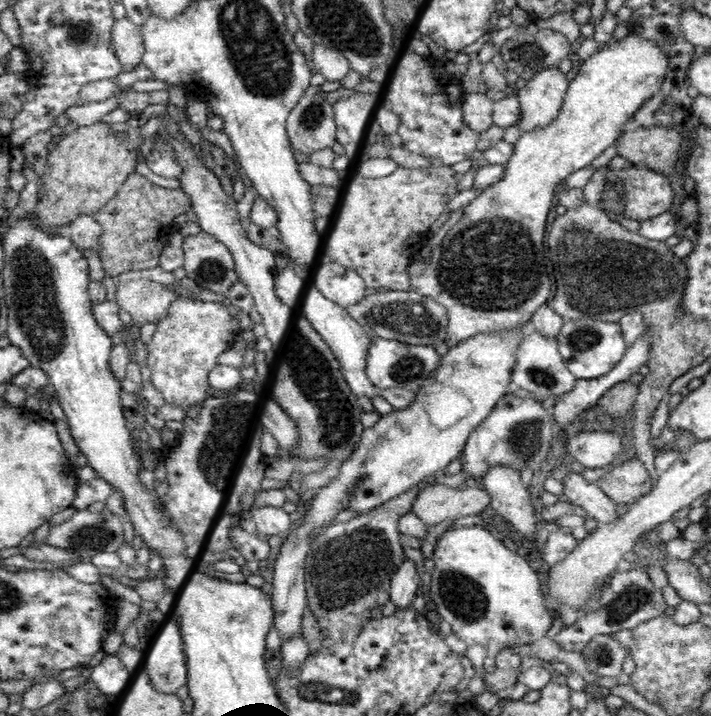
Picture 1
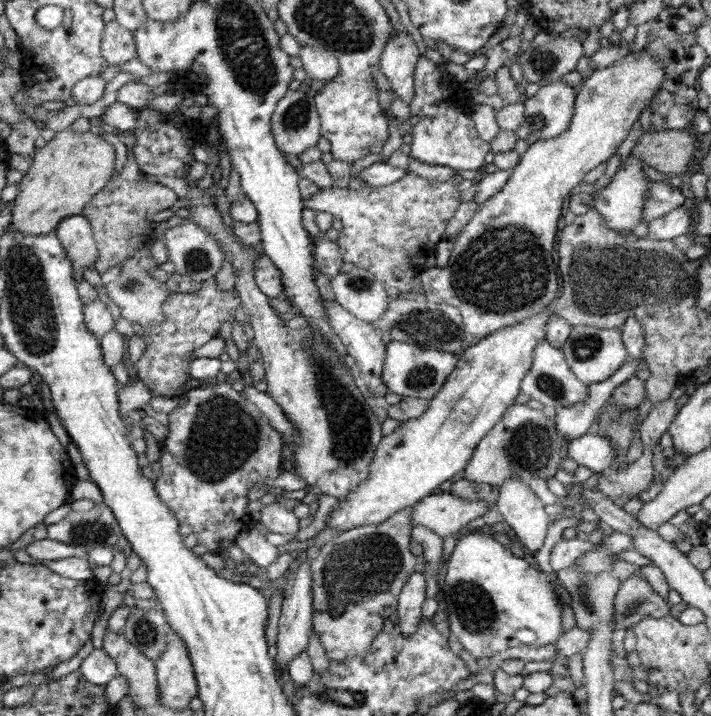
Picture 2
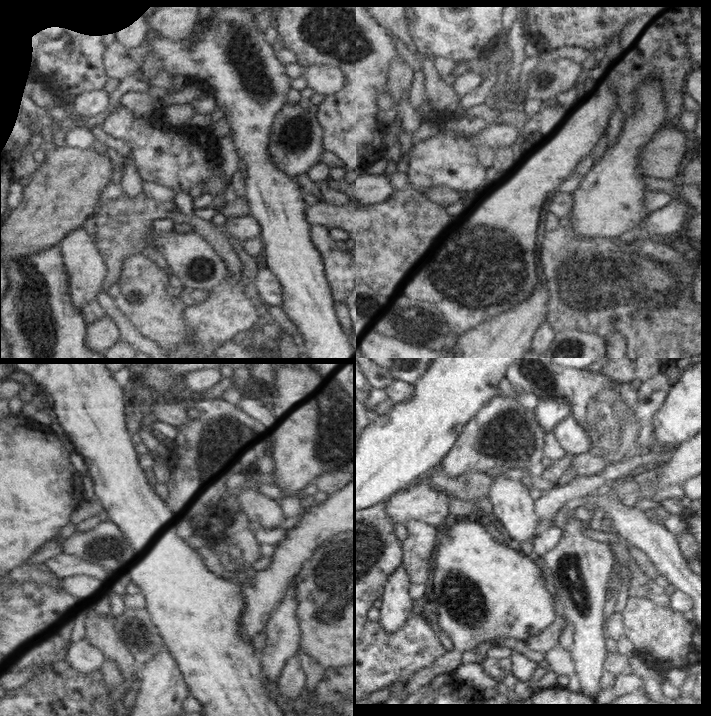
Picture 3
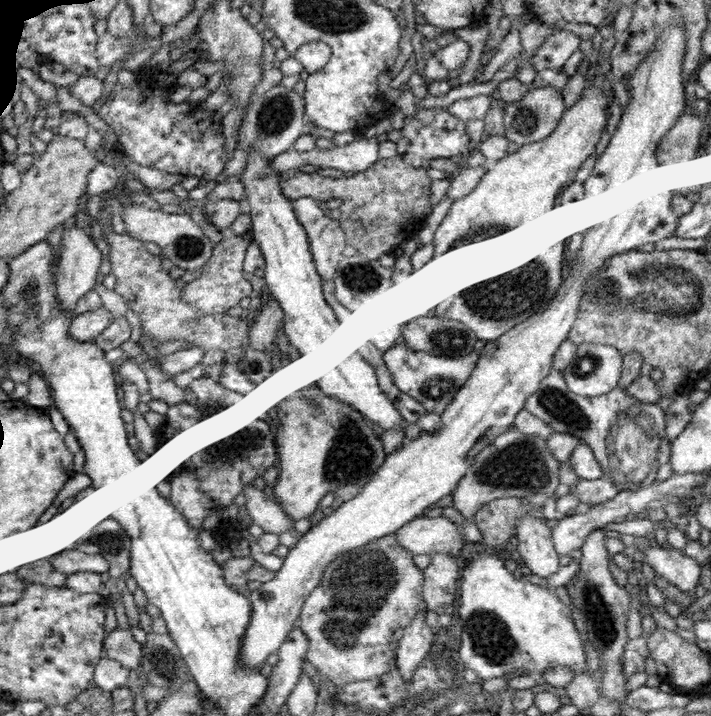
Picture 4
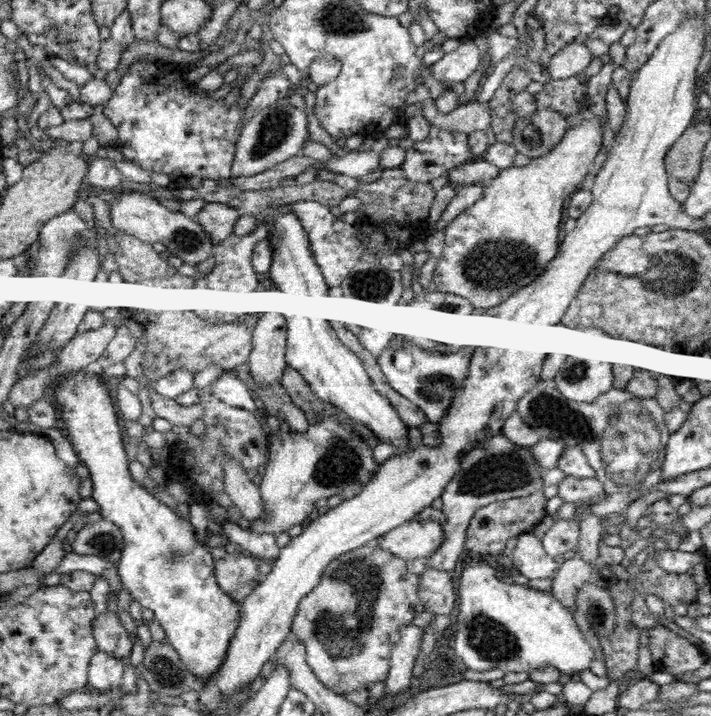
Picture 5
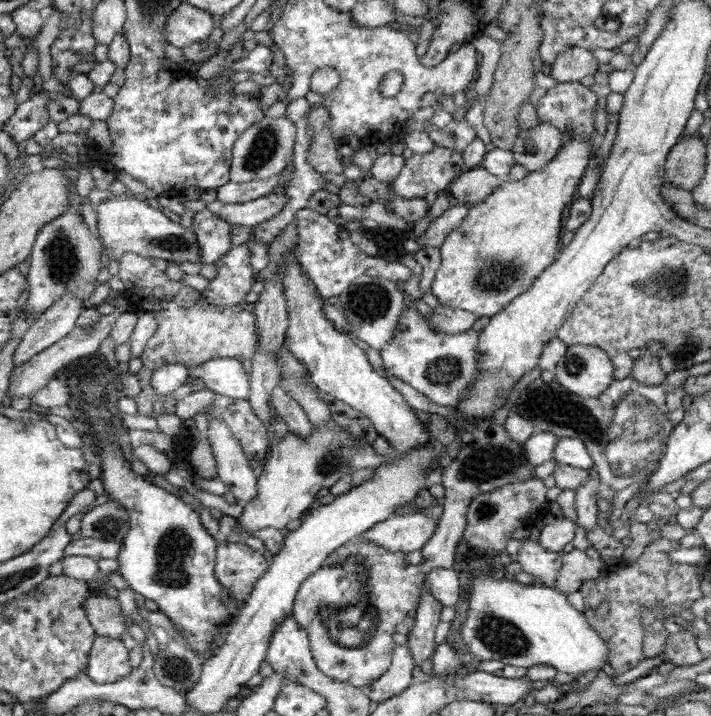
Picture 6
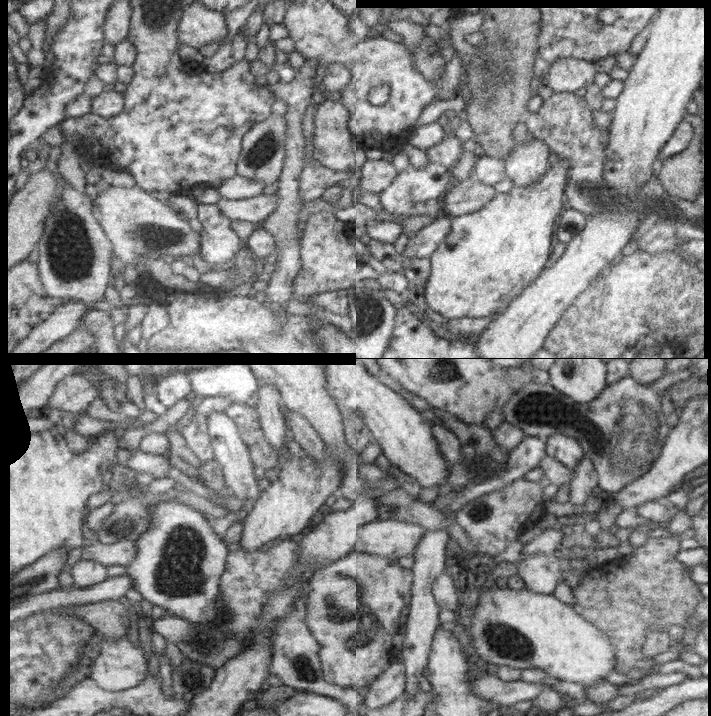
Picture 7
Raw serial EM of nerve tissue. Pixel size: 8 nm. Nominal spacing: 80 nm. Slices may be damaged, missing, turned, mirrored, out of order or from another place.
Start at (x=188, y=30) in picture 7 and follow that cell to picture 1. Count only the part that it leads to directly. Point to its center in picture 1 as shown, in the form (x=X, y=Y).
(x=170, y=0)

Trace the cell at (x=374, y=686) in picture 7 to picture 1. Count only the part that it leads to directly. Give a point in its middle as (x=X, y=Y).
(x=406, y=586)

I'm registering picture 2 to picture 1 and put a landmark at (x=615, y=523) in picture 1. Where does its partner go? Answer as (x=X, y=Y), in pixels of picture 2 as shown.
(x=619, y=525)

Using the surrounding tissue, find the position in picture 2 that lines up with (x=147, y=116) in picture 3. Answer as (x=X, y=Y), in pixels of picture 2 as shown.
(x=143, y=106)

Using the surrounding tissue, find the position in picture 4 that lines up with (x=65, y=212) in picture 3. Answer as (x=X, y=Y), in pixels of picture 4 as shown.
(x=60, y=199)

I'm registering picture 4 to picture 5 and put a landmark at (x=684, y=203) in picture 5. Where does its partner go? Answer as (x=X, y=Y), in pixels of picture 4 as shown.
(x=688, y=219)

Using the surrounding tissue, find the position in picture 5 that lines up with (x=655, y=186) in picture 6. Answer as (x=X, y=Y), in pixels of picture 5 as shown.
(x=656, y=181)

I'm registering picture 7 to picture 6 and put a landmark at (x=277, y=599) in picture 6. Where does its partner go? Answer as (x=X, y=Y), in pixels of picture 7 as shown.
(x=286, y=606)

